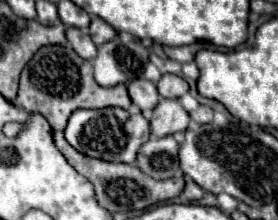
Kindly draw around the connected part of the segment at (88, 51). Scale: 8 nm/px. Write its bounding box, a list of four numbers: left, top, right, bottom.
[66,26,96,60]

